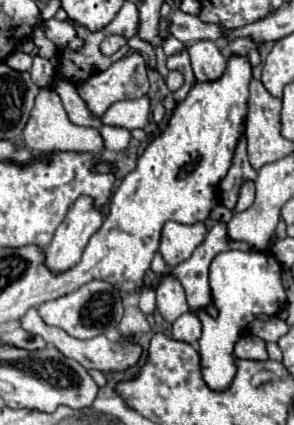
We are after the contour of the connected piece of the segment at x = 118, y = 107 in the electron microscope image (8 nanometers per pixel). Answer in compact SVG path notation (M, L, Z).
M143 96L139 100L123 100L115 102L105 114L103 124L109 126L121 126L127 130L133 128L145 128L149 122L149 98Z

